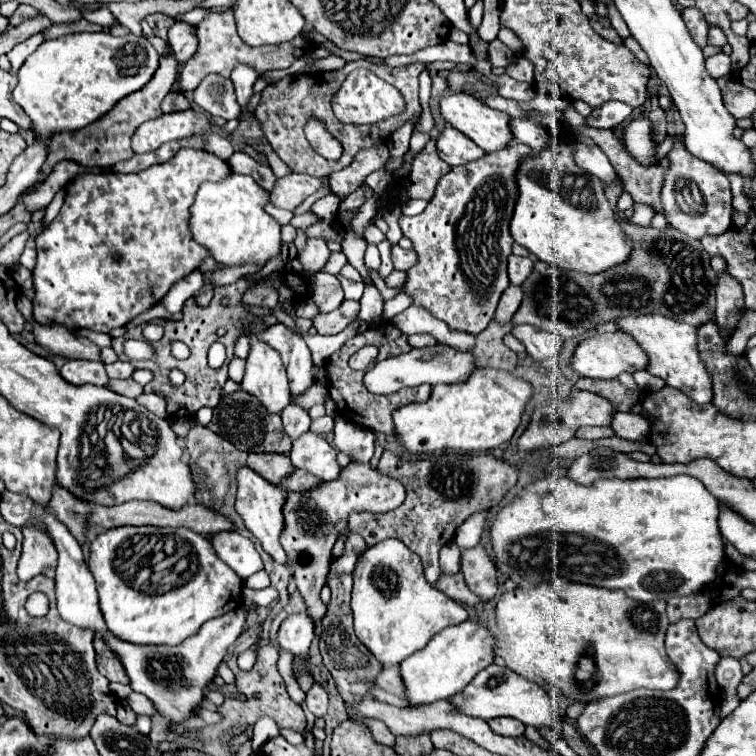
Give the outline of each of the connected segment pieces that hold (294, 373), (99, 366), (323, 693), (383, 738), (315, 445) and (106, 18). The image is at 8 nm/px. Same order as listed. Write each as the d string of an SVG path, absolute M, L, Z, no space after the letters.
M277 322L269 328L269 334L265 334L265 342L273 346L287 368L291 394L299 396L305 392L313 382L313 360L311 350L305 344L305 338L299 332L293 332L283 322Z
M67 360L61 368L61 376L69 384L97 384L105 386L107 384L107 372L105 364L97 360Z
M313 684L311 690L307 692L307 700L305 700L307 710L313 712L315 716L325 716L325 712L327 712L327 702L329 702L327 688L325 688L323 684Z
M357 718L357 720L361 720L361 722L365 722L371 730L373 730L373 736L377 738L377 742L381 742L381 744L385 744L385 746L393 746L395 744L395 736L393 736L393 732L381 722L381 720L367 720L367 718Z
M307 430L305 434L301 434L297 440L293 440L289 458L291 464L295 468L303 468L309 470L311 474L315 474L321 480L333 480L339 474L339 466L337 466L337 450L333 446L329 446L329 442Z
M103 6L97 12L85 12L83 16L85 16L85 20L89 20L93 24L99 24L99 26L109 26L111 28L111 26L117 26L119 24L117 18L107 10L107 6Z

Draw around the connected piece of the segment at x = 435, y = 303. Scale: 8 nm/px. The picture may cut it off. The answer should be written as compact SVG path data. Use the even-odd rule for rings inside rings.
M513 140L503 150L489 152L479 160L473 160L463 166L453 166L449 174L441 178L437 184L435 196L427 204L427 208L419 216L401 216L399 226L403 236L413 242L417 252L417 264L407 272L407 280L401 286L401 292L411 296L413 306L423 306L435 318L447 322L455 330L463 330L469 334L479 334L487 328L489 320L495 314L501 292L509 286L507 278L507 256L511 254L513 238L509 234L509 218L513 214L517 188L513 186L513 174L517 170L517 162L529 156L531 148Z

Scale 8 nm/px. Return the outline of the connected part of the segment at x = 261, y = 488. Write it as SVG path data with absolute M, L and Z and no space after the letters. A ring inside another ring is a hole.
M241 466L237 470L237 502L235 502L235 510L243 518L249 532L261 542L263 550L267 554L271 554L281 564L287 562L287 554L279 544L279 534L281 534L281 526L283 526L283 514L281 514L283 504L285 504L285 494L277 484L267 482L263 476L253 472L249 466Z

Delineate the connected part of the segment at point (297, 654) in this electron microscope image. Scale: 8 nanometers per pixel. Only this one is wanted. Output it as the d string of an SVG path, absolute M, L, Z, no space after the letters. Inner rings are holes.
M293 614L289 616L279 632L277 632L277 644L281 650L287 650L293 654L293 658L299 658L301 660L301 668L303 668L303 674L305 676L311 676L311 670L309 670L309 648L311 648L311 642L313 642L315 634L313 634L313 620L305 614Z

